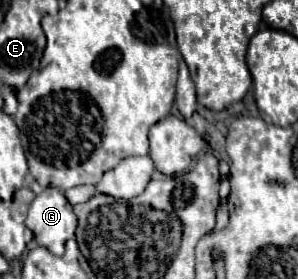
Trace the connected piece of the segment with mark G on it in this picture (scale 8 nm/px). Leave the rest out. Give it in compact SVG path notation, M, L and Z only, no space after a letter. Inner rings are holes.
M46 188L30 204L26 226L34 232L40 246L62 256L64 244L74 236L76 214L60 188Z

